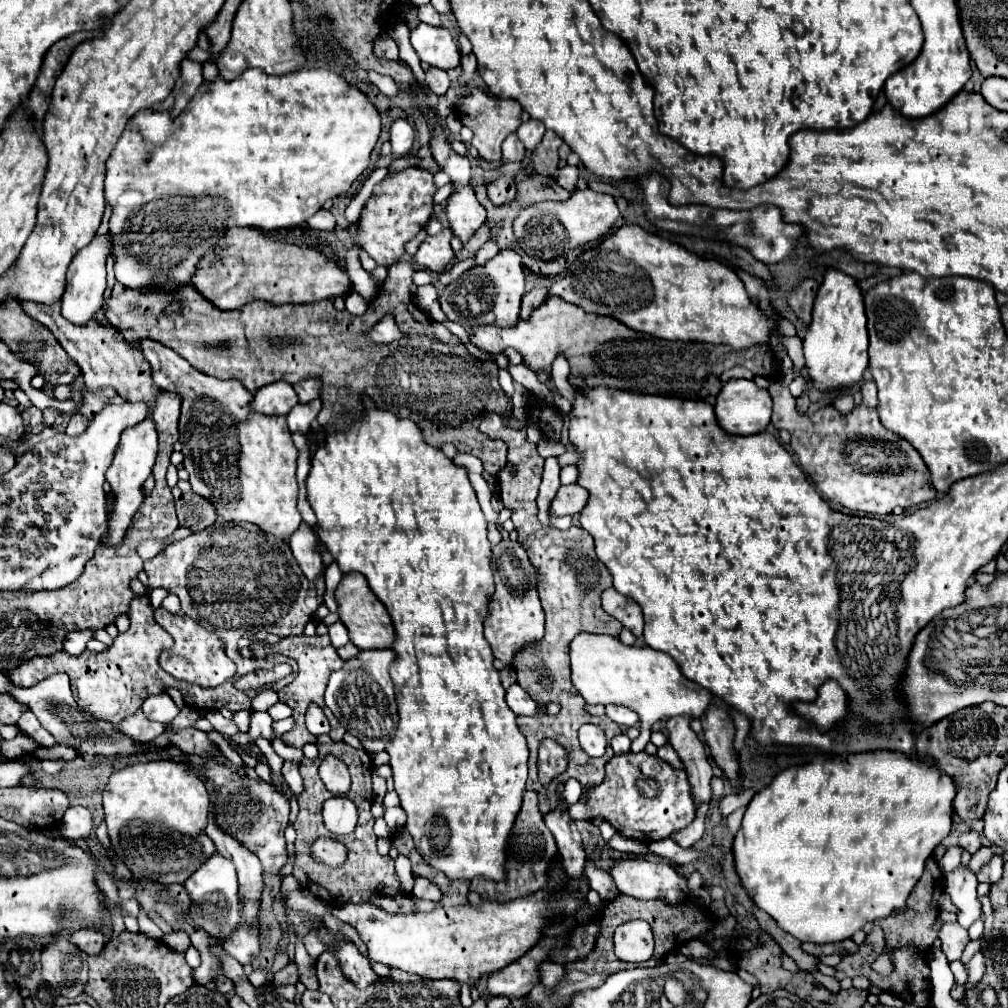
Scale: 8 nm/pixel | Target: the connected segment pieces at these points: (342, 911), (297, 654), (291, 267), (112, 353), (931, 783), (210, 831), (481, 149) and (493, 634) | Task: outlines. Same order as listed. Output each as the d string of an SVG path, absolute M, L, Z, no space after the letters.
M569 877L557 889L539 889L529 897L521 897L517 901L489 901L481 899L479 907L459 905L445 909L437 905L431 913L397 913L391 915L377 905L341 905L335 907L337 919L353 925L361 937L361 941L369 949L369 959L385 963L393 969L403 969L409 973L417 973L425 979L455 979L461 985L477 985L481 975L489 975L511 961L517 961L521 953L527 953L537 941L541 941L541 929L545 929L545 917L577 917L577 913L587 905L587 895L581 893L581 881Z
M299 635L299 637L285 637L285 639L281 639L277 645L271 645L271 647L265 647L263 641L257 641L257 643L253 643L251 647L253 647L253 651L257 653L257 657L263 657L263 653L285 653L285 655L293 657L293 659L299 663L299 675L295 677L295 681L289 683L287 687L283 687L283 689L279 691L279 701L285 703L285 705L289 705L289 707L293 709L293 719L295 719L295 727L293 727L291 731L287 731L285 735L281 735L281 741L283 741L285 745L297 747L297 749L301 749L301 747L307 745L307 743L315 743L315 741L317 741L317 737L311 735L311 733L305 729L305 711L307 711L309 703L317 703L317 705L325 711L325 715L327 715L327 719L329 719L329 723L331 723L331 733L329 733L331 739L333 739L333 741L343 741L345 727L341 727L341 723L333 717L331 709L325 705L325 699L323 699L323 693L325 693L329 675L331 675L333 671L341 669L341 665L345 663L345 661L337 655L337 651L333 649L329 637L327 637L327 635L313 635L313 637Z
M251 227L229 229L221 245L217 245L213 253L201 257L201 265L197 265L191 283L217 309L239 309L255 299L271 305L315 303L345 295L351 285L345 269L325 259L319 251L271 241L263 231Z
M19 301L19 305L29 317L41 321L51 329L61 347L81 367L87 389L97 391L101 389L101 385L113 385L117 395L127 401L145 401L149 407L155 405L159 387L153 385L149 361L145 361L145 357L141 357L141 351L127 343L115 327L109 327L97 319L89 321L89 325L73 325L71 321L65 321L61 317L61 301L57 301L57 305L33 305L33 301Z
M823 753L815 755L813 761L797 767L787 767L747 805L743 825L733 841L733 855L735 855L735 871L743 883L743 887L749 891L749 897L755 905L759 905L763 911L767 911L777 925L795 935L799 941L811 941L811 943L837 943L843 939L849 939L855 931L859 931L867 921L875 921L881 917L891 915L895 909L903 909L905 901L915 887L915 883L921 879L925 861L933 853L933 849L949 835L951 831L951 817L953 817L953 797L957 795L953 779L949 775L939 773L933 769L933 765L925 765L921 757L905 757L905 753L853 753L853 757L825 757Z
M209 815L209 825L207 825L207 835L213 839L213 843L217 845L217 851L227 857L229 861L235 863L237 867L237 875L239 875L239 895L243 897L243 917L245 921L253 921L253 925L265 929L261 925L261 893L263 893L263 869L259 859L245 849L239 841L235 841L233 837L225 835L213 815Z
M469 87L467 95L461 97L463 99L463 107L457 109L457 115L461 119L463 125L467 125L473 131L473 139L471 145L477 149L477 153L489 161L489 163L497 163L501 159L501 143L509 133L515 133L517 127L521 125L521 114L523 109L517 101L513 99L497 99L481 89Z
M501 541L493 547L493 577L495 577L495 593L489 605L489 617L485 621L485 639L489 641L493 655L505 663L513 665L515 653L519 653L525 645L537 643L545 635L545 617L543 607L537 593L537 569L531 565L527 551L517 541Z

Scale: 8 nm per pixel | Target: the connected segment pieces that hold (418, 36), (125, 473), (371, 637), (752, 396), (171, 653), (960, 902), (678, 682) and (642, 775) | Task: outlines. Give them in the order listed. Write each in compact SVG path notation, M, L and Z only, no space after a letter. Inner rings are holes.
M419 23L417 27L411 29L411 45L421 57L423 63L439 69L455 69L459 67L461 53L457 43L453 41L451 33L443 27L431 27L425 23Z
M147 417L147 421L137 423L135 427L127 427L121 433L121 441L115 451L115 459L107 471L107 481L111 483L111 487L113 487L111 491L115 493L115 507L113 507L113 515L109 517L109 531L105 537L107 543L117 545L125 537L125 531L129 529L135 511L143 503L145 495L141 491L141 485L151 475L155 457L157 457L157 431L155 431L151 417Z
M351 571L351 573L343 575L343 579L335 591L335 601L339 607L339 619L347 627L351 643L355 643L359 649L385 649L385 647L393 645L395 631L393 631L391 617L389 617L387 609L383 607L383 603L369 589L367 579L361 573Z
M731 379L717 395L715 415L727 433L761 433L771 421L771 395L753 381Z
M155 609L155 619L175 639L175 645L171 649L167 649L159 657L159 665L167 673L171 673L177 679L189 681L189 683L191 681L199 681L197 685L201 685L201 687L217 687L223 681L235 677L237 667L227 657L225 643L215 633L207 631L205 627L201 627L199 623L195 623L191 617L179 617L179 615L173 615L173 613L165 611L165 609Z
M959 865L959 869L945 875L945 891L949 893L953 905L957 911L957 921L961 927L971 927L981 915L981 901L977 895L977 879L973 871L969 871L965 865Z
M579 633L571 643L571 671L573 685L591 705L623 705L639 715L641 731L651 729L653 723L669 717L687 715L699 719L715 701L715 695L701 685L683 677L679 665L661 651L651 647L627 647L615 637Z
M623 753L615 755L607 763L607 773L601 785L589 789L575 805L569 807L569 817L573 821L585 817L603 817L611 823L617 833L627 839L637 839L641 843L659 841L675 831L687 827L695 819L693 799L689 795L689 783L683 769L673 769L669 763L661 761L655 755L641 753Z

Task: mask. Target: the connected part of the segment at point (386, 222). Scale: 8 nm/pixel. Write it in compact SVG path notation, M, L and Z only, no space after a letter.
M407 167L399 173L387 173L381 183L375 185L371 197L361 211L357 237L361 249L365 249L377 265L393 265L405 255L405 243L413 239L429 221L433 211L433 195L437 187L433 185L433 175L419 167Z

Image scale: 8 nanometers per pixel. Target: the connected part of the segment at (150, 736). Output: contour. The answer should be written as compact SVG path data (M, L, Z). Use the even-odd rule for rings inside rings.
M141 709L133 715L133 717L125 717L125 721L121 721L117 725L117 731L131 737L133 741L139 741L139 743L149 743L153 741L155 737L159 737L163 731L165 731L165 725L161 723L155 723L155 721L149 721Z

